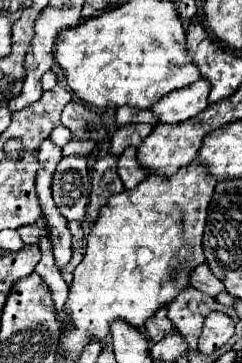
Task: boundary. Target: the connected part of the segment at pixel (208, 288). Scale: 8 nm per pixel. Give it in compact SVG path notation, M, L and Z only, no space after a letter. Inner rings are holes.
M206 264L198 266L198 270L194 270L192 278L190 278L190 286L198 288L200 292L206 292L210 296L218 296L220 292L224 292L226 288L222 286L222 282L210 272L210 268Z

